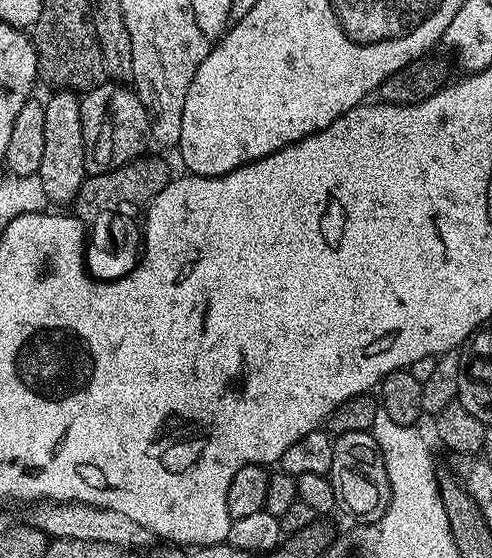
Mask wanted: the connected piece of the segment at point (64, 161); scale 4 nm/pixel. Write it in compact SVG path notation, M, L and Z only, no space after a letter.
M55 90L50 94L52 96L46 97L43 105L45 110L45 151L41 157L38 174L48 201L52 205L70 205L89 175L85 166L80 97L70 90Z

